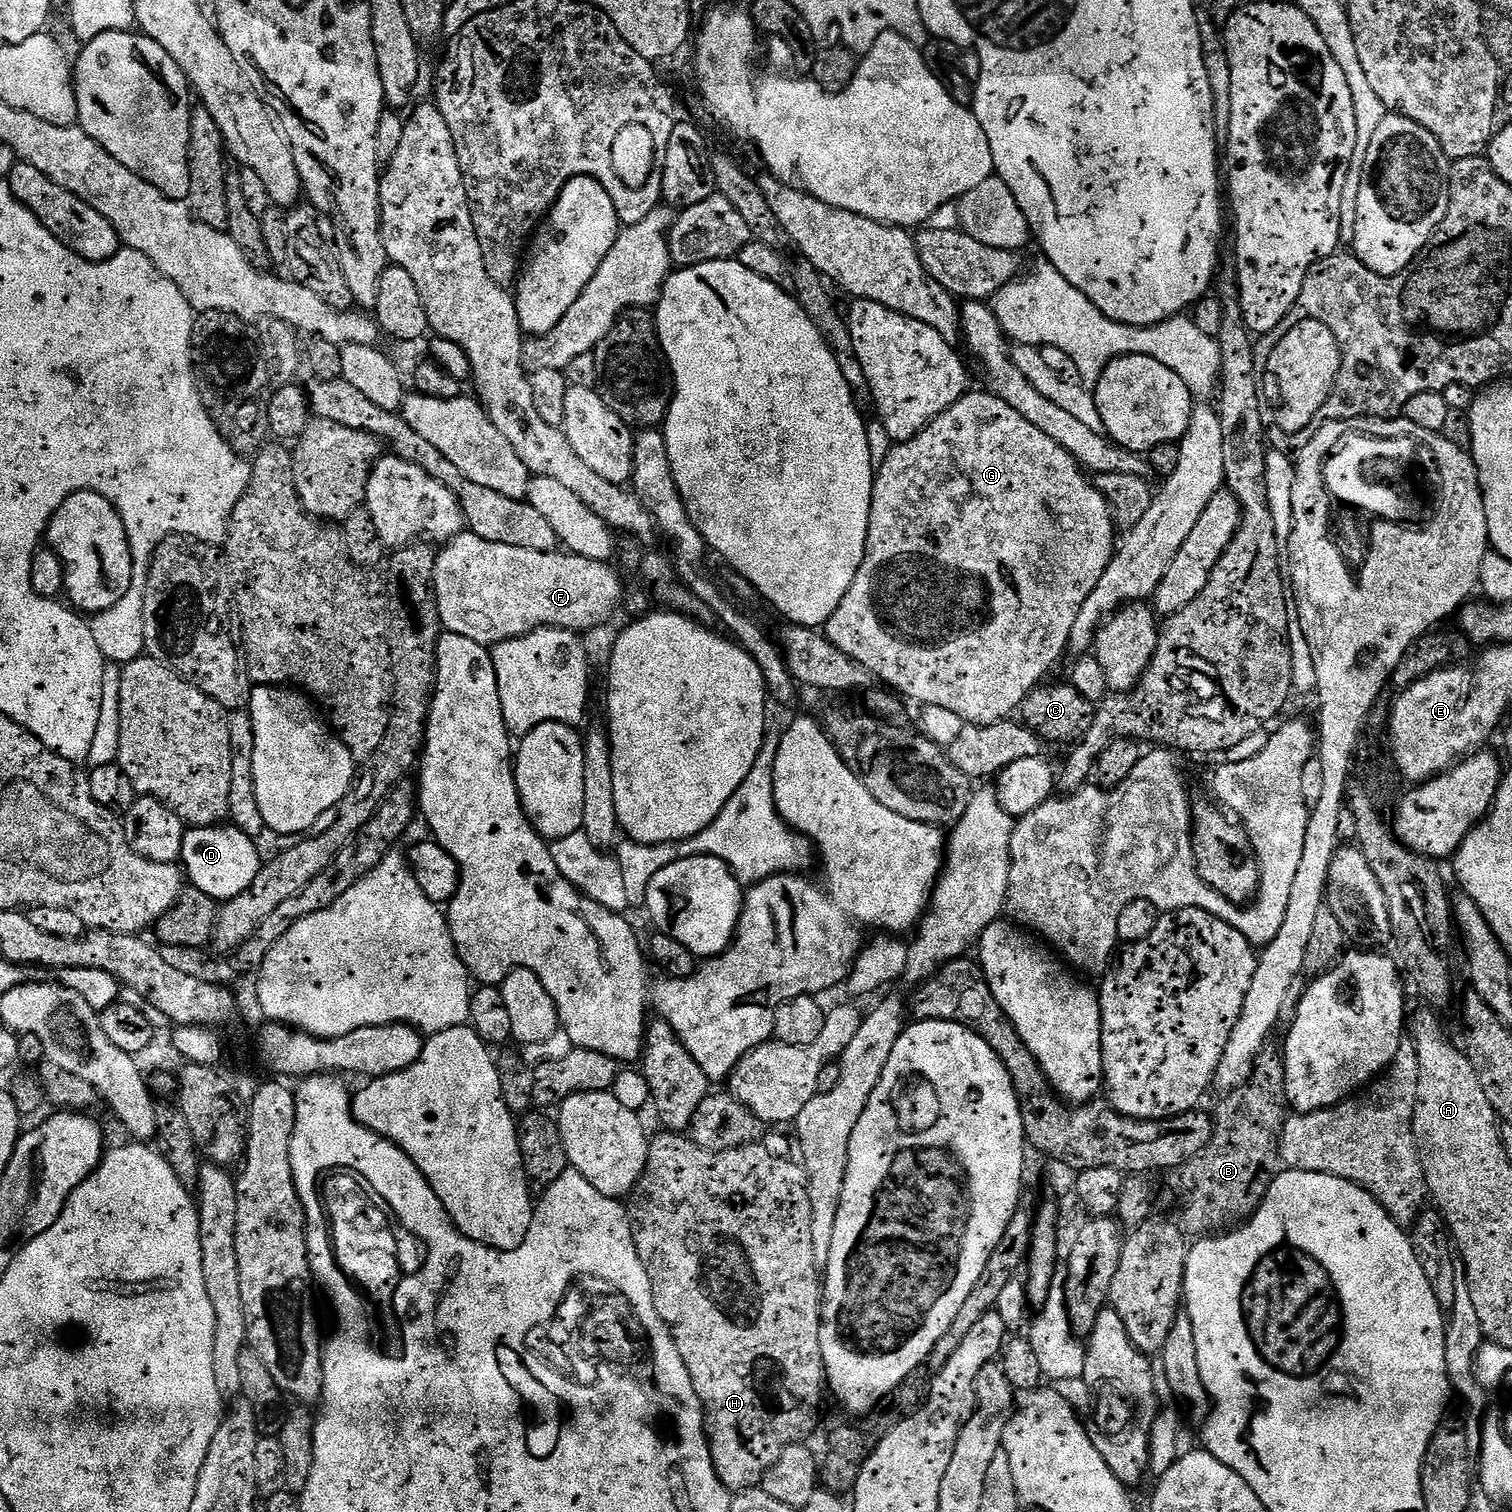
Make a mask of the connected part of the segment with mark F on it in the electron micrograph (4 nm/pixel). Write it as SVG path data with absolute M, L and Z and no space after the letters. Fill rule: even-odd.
M465 530L447 541L436 554L434 587L443 631L474 638L474 642L485 646L495 646L539 628L565 628L567 632L585 634L606 623L612 611L619 604L621 607L626 588L620 585L620 576L612 566L602 560L565 554L560 550L539 552L522 550L522 546L486 542L486 538L478 538Z

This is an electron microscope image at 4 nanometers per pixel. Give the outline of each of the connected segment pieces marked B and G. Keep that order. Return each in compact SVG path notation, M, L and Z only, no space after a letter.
M1265 1050L1258 1054L1258 1058L1252 1067L1252 1073L1246 1082L1242 1082L1242 1086L1231 1089L1227 1093L1228 1096L1214 1111L1214 1123L1212 1125L1212 1137L1206 1147L1204 1147L1199 1154L1194 1158L1190 1158L1187 1164L1179 1169L1180 1175L1180 1208L1184 1211L1184 1220L1182 1219L1182 1227L1185 1233L1193 1234L1200 1238L1207 1237L1209 1234L1223 1234L1247 1221L1252 1213L1258 1211L1261 1202L1266 1198L1266 1194L1270 1190L1270 1186L1276 1180L1278 1173L1281 1171L1282 1165L1280 1163L1280 1139L1284 1133L1284 1123L1288 1121L1290 1115L1290 1108L1288 1103L1288 1095L1286 1094L1286 1074L1284 1073L1284 1057L1279 1051L1271 1052Z
M969 390L965 392L962 398L958 398L958 402L954 402L954 406L950 406L945 412L938 414L914 438L893 443L890 454L886 454L886 462L882 462L882 466L875 469L864 561L858 570L858 574L854 574L854 582L850 586L850 590L846 590L846 598L842 598L838 610L834 610L834 614L822 628L828 641L834 646L838 646L838 650L842 650L842 654L850 654L850 658L854 658L854 662L866 666L866 670L870 670L877 681L882 680L886 683L883 685L886 685L893 693L899 694L905 701L907 701L906 699L913 700L916 706L925 704L943 706L946 710L952 711L953 714L958 714L958 718L962 718L965 724L993 724L999 720L1009 719L1023 704L1025 698L1047 677L1044 675L1055 666L1056 659L1063 652L1069 651L1068 639L1070 638L1070 630L1074 630L1078 610L1082 610L1082 602L1086 602L1086 598L1090 598L1090 594L1098 586L1098 582L1102 578L1106 566L1111 562L1112 553L1118 544L1118 532L1114 527L1114 517L1109 509L1108 501L1096 488L1095 483L1086 475L1085 469L1076 463L1075 458L1066 449L1058 446L1054 442L1054 438L1050 438L1042 430L1038 430L1038 426L1034 426L1034 422L1026 422L1026 418L1022 418L1022 414L1018 414L1018 410L1014 410L1014 406L1010 406L1005 400L998 398L995 392L991 390L983 391Z

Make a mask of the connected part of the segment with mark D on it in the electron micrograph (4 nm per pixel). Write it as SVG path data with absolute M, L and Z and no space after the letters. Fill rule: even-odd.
M231 826L189 827L184 833L180 860L191 887L202 890L202 894L217 902L238 898L261 870L262 859L256 844L253 837Z

